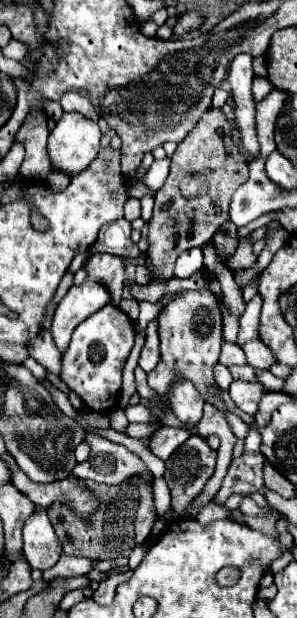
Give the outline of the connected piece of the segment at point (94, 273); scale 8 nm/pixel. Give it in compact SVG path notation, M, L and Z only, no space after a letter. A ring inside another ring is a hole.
M92 254L88 256L86 264L84 264L88 278L102 282L102 286L106 286L106 290L110 290L110 302L114 306L120 304L120 296L122 296L122 288L124 288L124 264L122 258L116 258L112 254Z

